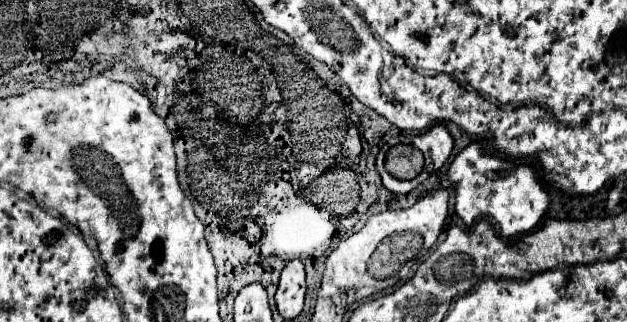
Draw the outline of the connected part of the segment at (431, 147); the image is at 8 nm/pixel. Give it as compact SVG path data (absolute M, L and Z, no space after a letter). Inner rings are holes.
M436 125L436 127L428 129L422 135L422 139L424 139L424 159L426 159L424 173L430 175L430 173L438 171L444 165L444 161L450 157L454 141L444 125Z

